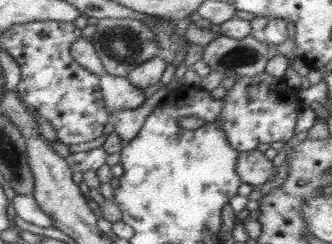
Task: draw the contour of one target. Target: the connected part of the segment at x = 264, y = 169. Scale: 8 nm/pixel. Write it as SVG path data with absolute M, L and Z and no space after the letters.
M258 149L239 151L235 167L241 182L251 184L255 188L259 188L272 176L274 168L272 160Z

